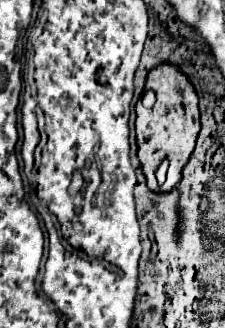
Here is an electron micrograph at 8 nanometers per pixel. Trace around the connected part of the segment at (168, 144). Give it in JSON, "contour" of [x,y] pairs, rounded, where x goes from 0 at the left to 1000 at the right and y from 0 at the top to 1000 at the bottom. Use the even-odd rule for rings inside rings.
{"contour":[[[729,192],[693,198],[649,241],[649,271],[693,277],[693,314],[684,326],[649,332],[622,308],[604,314],[604,418],[613,418],[613,485],[631,503],[631,521],[658,546],[658,570],[676,582],[720,582],[720,564],[702,564],[693,515],[729,485],[756,491],[756,540],[773,570],[800,552],[809,509],[836,497],[844,466],[862,460],[871,418],[889,405],[889,345],[880,345],[880,290],[862,277],[862,259],[844,253],[836,229],[800,216],[800,204]]]}

